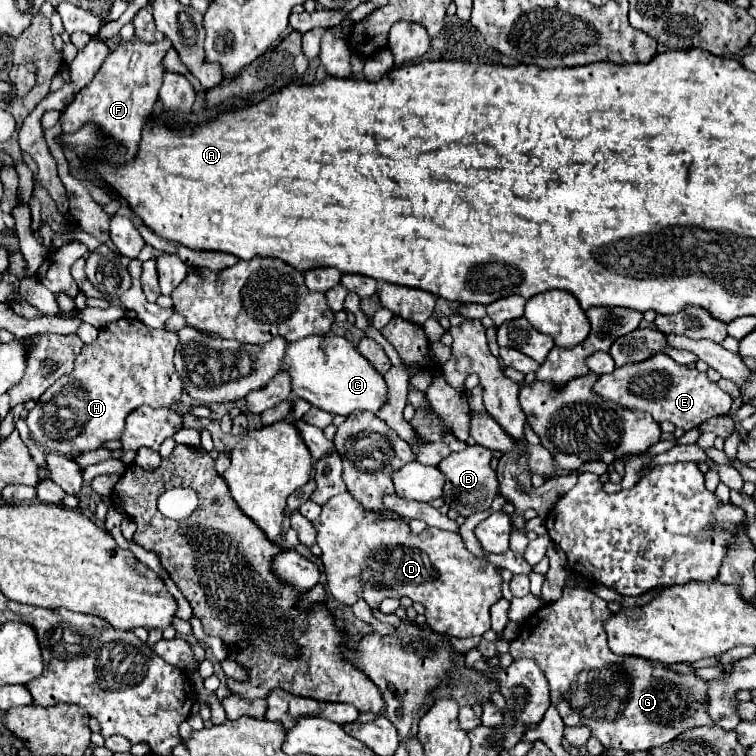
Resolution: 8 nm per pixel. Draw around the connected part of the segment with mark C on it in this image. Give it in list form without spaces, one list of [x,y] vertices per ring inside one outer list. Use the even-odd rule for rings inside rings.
[[[306,336],[302,340],[296,340],[286,350],[286,360],[282,364],[282,370],[288,370],[292,376],[292,392],[304,400],[308,400],[312,406],[330,412],[330,414],[342,414],[350,416],[354,410],[370,410],[378,414],[378,410],[384,408],[388,402],[388,386],[384,376],[358,352],[358,348],[342,338],[342,336]]]

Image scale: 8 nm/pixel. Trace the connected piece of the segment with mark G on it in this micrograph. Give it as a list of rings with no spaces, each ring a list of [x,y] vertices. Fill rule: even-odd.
[[[566,586],[558,602],[542,606],[522,624],[520,636],[510,642],[510,654],[514,660],[526,656],[540,664],[550,684],[552,704],[558,708],[560,716],[578,716],[576,700],[582,700],[582,716],[586,716],[586,726],[594,732],[606,750],[650,750],[672,742],[680,732],[698,726],[714,726],[710,714],[706,712],[708,680],[698,678],[692,664],[650,664],[650,660],[640,660],[640,656],[618,656],[610,652],[604,622],[612,614],[614,612],[608,608],[606,600],[602,600],[592,590]]]

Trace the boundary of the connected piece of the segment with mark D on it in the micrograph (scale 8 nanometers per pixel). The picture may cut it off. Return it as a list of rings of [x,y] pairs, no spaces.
[[[348,492],[322,506],[314,528],[322,548],[328,592],[338,602],[354,604],[364,598],[370,608],[376,608],[384,598],[408,596],[426,606],[426,622],[436,632],[468,638],[490,630],[490,606],[502,598],[500,568],[468,552],[460,534],[440,528],[412,534],[406,520],[396,516],[384,520],[384,516],[364,512]]]

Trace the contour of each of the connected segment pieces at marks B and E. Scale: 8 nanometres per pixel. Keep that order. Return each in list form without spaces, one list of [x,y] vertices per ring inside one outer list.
[[[474,444],[474,446],[466,446],[466,450],[462,452],[452,452],[448,458],[444,458],[438,464],[438,468],[446,474],[444,500],[460,516],[472,516],[492,506],[492,500],[496,496],[496,486],[498,486],[498,480],[490,466],[492,456],[494,454],[490,448],[482,448],[480,444]]]
[[[656,354],[650,360],[626,364],[610,374],[602,374],[594,382],[592,390],[604,400],[612,400],[624,408],[648,412],[656,422],[668,420],[686,432],[714,416],[726,414],[732,406],[732,398],[716,382],[710,382],[706,372],[690,370],[666,354]]]

